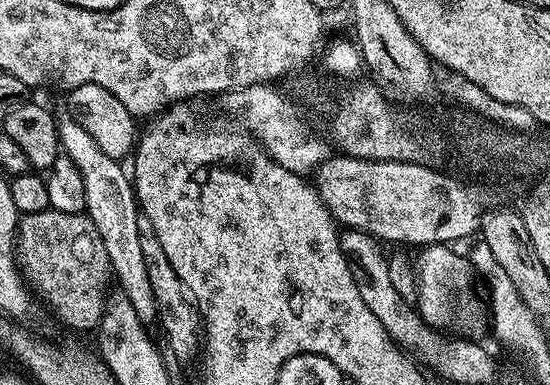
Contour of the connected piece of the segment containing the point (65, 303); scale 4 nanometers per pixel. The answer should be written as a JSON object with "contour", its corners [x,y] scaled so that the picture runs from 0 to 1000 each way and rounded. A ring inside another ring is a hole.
{"contour":[[[82,543],[71,553],[49,553],[35,571],[29,608],[29,686],[53,758],[67,769],[127,855],[176,857],[185,826],[185,797],[195,774],[193,725],[202,712],[196,652],[189,652],[189,621],[175,600],[175,579],[155,551],[113,553],[107,543]]]}

